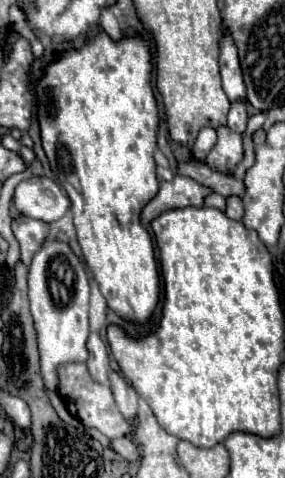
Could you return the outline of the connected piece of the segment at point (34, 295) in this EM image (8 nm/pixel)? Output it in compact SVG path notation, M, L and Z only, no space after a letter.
M46 239L42 249L34 253L28 271L28 297L30 311L34 317L40 349L40 367L44 385L56 391L56 367L62 363L76 363L88 359L88 301L90 283L80 257L70 249L68 243L58 239Z

